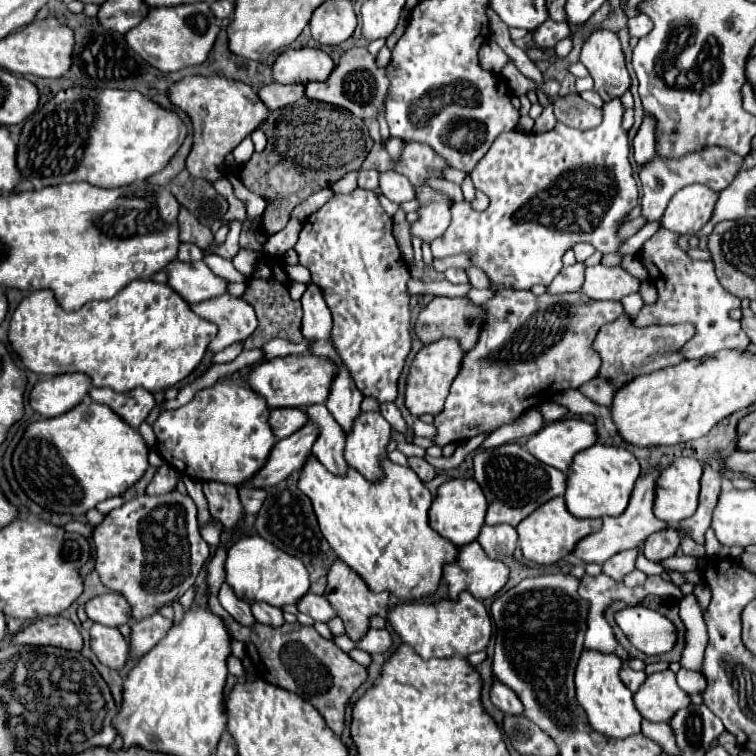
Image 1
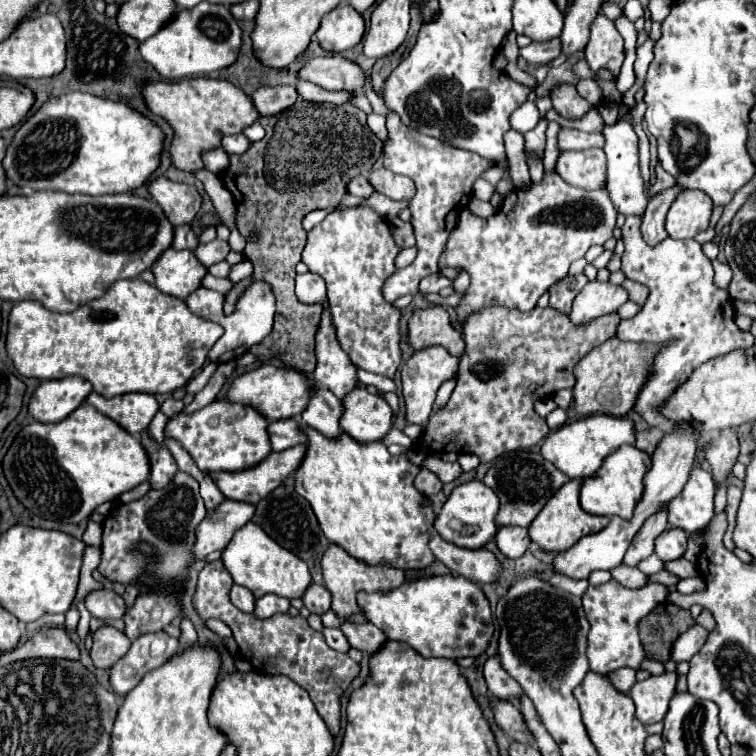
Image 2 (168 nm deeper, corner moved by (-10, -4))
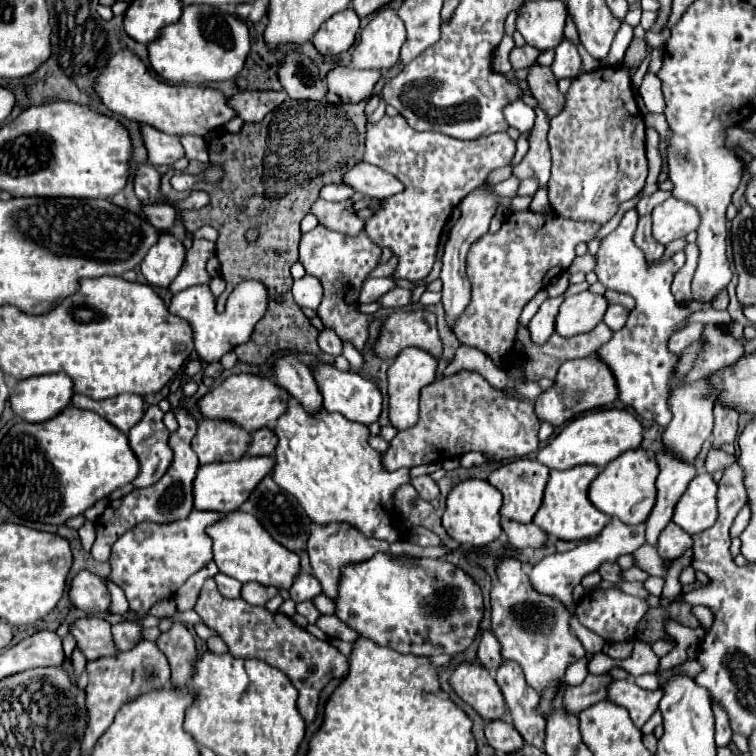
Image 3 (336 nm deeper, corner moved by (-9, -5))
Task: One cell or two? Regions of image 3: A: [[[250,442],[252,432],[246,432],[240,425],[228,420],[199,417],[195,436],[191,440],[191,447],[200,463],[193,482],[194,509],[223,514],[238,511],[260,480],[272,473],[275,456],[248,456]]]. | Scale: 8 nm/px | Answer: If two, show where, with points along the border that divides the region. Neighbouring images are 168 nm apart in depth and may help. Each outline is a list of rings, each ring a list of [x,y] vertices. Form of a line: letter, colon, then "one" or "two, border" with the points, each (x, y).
A: two, border (247, 456), (236, 460), (210, 462), (200, 465)

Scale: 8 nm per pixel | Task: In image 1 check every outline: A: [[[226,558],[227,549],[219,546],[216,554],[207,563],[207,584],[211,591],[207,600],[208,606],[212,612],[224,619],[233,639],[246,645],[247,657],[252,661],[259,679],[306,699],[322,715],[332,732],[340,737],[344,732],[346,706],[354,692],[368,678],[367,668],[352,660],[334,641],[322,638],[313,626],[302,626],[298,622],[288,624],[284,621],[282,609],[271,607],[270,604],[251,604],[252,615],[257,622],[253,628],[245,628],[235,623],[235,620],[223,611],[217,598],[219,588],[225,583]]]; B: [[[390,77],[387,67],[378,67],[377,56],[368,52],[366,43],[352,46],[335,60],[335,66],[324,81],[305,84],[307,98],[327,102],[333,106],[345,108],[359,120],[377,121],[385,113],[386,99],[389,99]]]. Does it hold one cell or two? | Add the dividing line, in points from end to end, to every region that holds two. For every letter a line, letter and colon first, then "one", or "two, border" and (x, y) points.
A: two, border (284, 621), (277, 627), (257, 623)
B: one

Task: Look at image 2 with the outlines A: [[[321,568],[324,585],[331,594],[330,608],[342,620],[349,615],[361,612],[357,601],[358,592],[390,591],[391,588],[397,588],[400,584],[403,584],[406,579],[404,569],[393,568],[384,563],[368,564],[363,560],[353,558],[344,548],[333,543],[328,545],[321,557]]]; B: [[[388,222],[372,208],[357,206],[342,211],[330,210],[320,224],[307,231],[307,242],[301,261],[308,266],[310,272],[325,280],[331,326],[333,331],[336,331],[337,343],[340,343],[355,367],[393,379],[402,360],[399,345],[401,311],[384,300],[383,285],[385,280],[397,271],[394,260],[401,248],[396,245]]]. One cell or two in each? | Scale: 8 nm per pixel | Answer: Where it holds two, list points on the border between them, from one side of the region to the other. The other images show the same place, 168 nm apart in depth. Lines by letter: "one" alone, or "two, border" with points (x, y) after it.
A: one
B: one

